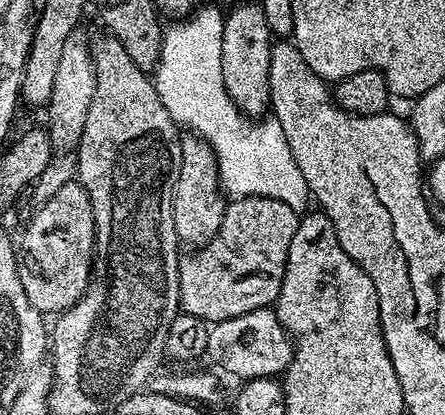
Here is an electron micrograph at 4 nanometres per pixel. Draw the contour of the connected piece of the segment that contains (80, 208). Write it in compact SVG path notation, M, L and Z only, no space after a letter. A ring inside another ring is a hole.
M72 179L65 183L47 203L36 206L33 218L25 229L21 241L19 237L19 260L17 270L27 291L27 299L42 315L60 315L64 309L70 309L85 294L89 286L89 276L93 274L93 248L97 242L95 235L95 215L91 211L91 199L81 182Z

